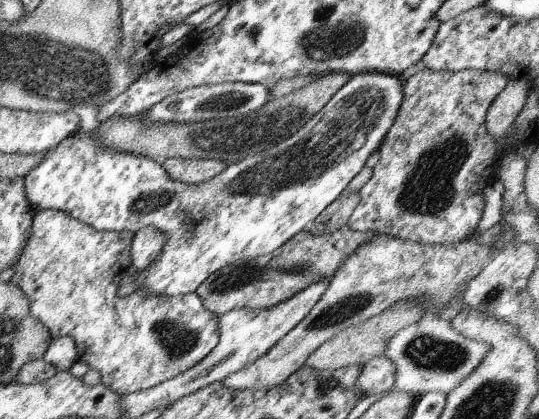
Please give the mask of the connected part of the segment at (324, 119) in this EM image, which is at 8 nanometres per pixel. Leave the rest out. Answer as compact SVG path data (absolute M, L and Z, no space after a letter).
M361 72L361 74L355 74L355 76L350 76L350 80L343 84L342 88L339 88L338 92L335 92L335 95L327 102L327 105L324 108L321 108L319 112L317 112L311 120L307 122L303 126L303 128L299 128L296 130L295 133L292 134L292 136L289 136L285 138L283 141L280 141L279 144L273 144L271 148L265 148L263 152L259 153L253 153L249 154L248 156L245 156L243 160L236 161L235 164L226 164L225 168L219 172L219 174L215 174L215 176L211 176L209 180L205 180L205 182L201 182L201 184L184 184L183 182L178 182L175 180L172 180L165 174L165 170L163 170L162 166L159 166L159 164L156 164L153 159L144 157L143 155L139 154L135 149L130 149L127 147L125 152L119 152L119 150L113 150L113 148L103 148L99 142L97 142L97 138L95 138L95 134L93 132L75 132L72 136L69 136L69 138L65 138L65 140L61 140L57 146L55 146L53 149L51 149L51 152L47 152L45 156L43 156L43 160L25 176L23 180L23 190L25 194L25 200L27 200L27 203L29 204L30 209L33 212L37 211L45 211L45 210L57 210L60 212L63 212L64 214L67 214L70 218L73 218L74 220L77 220L77 222L83 222L83 224L87 224L87 226L91 226L91 228L95 228L97 231L103 231L103 232L129 232L131 234L134 234L137 232L137 230L141 230L141 228L147 228L147 226L153 226L153 228L157 228L159 232L163 232L165 234L165 244L163 244L163 248L161 248L161 254L157 256L157 260L155 262L151 262L147 268L143 268L141 272L136 276L134 280L131 282L136 283L136 289L133 290L133 292L137 292L137 290L145 290L145 294L147 296L183 296L183 294L191 294L191 292L194 292L198 287L199 284L203 283L203 280L206 280L210 275L213 275L213 272L217 272L221 270L221 268L225 268L227 265L235 265L240 264L241 262L245 262L248 260L251 260L253 258L259 258L259 256L265 256L267 254L271 254L275 252L275 250L279 249L279 246L283 246L291 238L291 236L295 236L295 234L298 234L300 231L304 231L307 228L307 225L311 223L337 196L340 196L342 193L346 191L346 187L349 185L349 182L361 171L361 168L363 168L365 164L365 160L367 160L367 157L369 154L371 154L373 151L377 149L377 146L381 144L381 140L383 140L383 136L387 134L387 128L395 122L395 116L397 116L397 110L399 110L399 106L401 106L401 102L403 102L403 82L401 82L400 78L398 76L389 76L389 74L377 74L377 72Z

